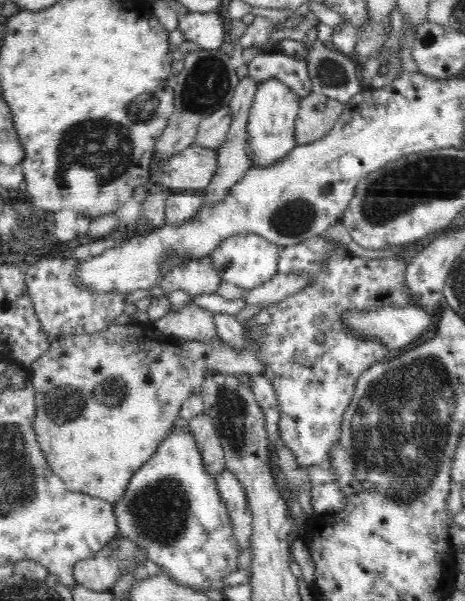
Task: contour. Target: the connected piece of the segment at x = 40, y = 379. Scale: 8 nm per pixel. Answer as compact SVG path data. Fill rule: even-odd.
M131 323L126 325L111 325L106 329L102 329L101 332L93 334L78 334L75 336L64 335L60 338L52 341L50 348L46 353L36 359L32 363L32 374L34 390L36 390L36 415L34 423L32 423L34 432L38 437L41 449L45 453L46 461L50 466L50 469L62 479L64 485L68 488L68 491L74 491L78 493L84 493L92 497L98 497L104 501L108 501L111 504L116 503L132 475L142 467L158 449L163 439L166 439L174 429L174 420L179 418L180 407L184 405L186 400L193 393L202 393L202 381L206 375L210 373L227 373L228 375L242 375L242 373L248 373L250 376L257 376L264 373L264 365L255 351L255 339L254 334L250 332L246 333L245 337L248 339L248 345L244 351L235 351L231 349L226 343L223 343L220 336L214 337L212 343L203 343L202 341L187 340L177 335L162 333L158 331L151 324Z

